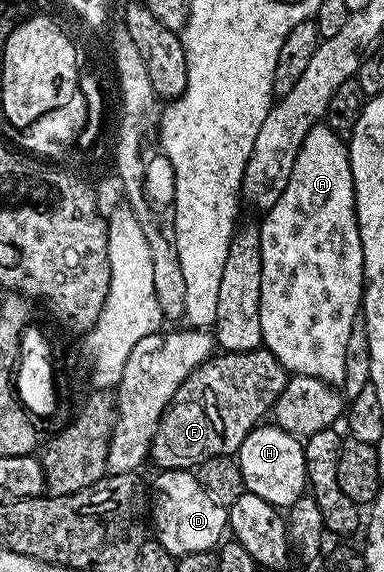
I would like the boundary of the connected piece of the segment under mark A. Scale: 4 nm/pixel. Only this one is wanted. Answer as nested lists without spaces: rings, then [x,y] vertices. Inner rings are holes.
[[[318,125],[303,137],[303,145],[299,149],[299,157],[295,157],[295,169],[291,169],[291,177],[287,181],[287,189],[283,189],[283,197],[275,201],[275,205],[264,212],[260,220],[261,260],[263,261],[263,281],[259,293],[259,326],[263,329],[262,344],[284,365],[286,371],[295,375],[319,377],[319,381],[330,385],[341,385],[345,382],[345,366],[347,365],[347,341],[351,338],[351,329],[359,322],[363,311],[365,294],[365,262],[363,261],[363,245],[359,237],[357,224],[357,206],[355,205],[355,189],[353,174],[349,164],[349,148],[346,140],[327,125]]]

